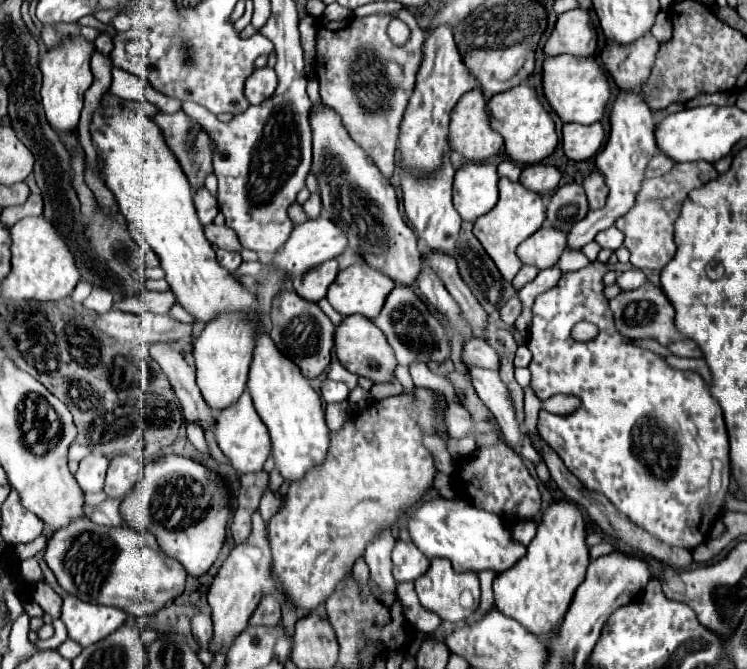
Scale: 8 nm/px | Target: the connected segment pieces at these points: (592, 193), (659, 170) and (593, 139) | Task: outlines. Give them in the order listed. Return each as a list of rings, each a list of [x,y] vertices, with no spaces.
[[[593,170],[585,180],[583,180],[583,188],[587,192],[587,200],[589,200],[589,208],[591,210],[597,210],[597,208],[603,208],[605,206],[605,200],[607,200],[607,184],[605,184],[605,178],[601,176],[601,172]]]
[[[657,152],[653,156],[653,160],[649,160],[649,168],[645,168],[645,178],[653,178],[653,176],[661,176],[665,172],[669,172],[669,168],[673,168],[673,160],[669,160],[665,154]]]
[[[599,122],[581,126],[581,124],[565,124],[563,126],[563,150],[569,160],[589,160],[603,146],[603,126]]]

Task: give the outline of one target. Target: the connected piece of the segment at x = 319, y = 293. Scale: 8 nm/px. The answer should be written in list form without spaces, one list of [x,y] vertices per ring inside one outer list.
[[[327,260],[327,262],[319,264],[317,268],[305,272],[303,276],[295,276],[295,280],[293,280],[295,292],[309,302],[319,302],[321,298],[325,298],[327,288],[335,280],[337,272],[339,272],[337,262]]]

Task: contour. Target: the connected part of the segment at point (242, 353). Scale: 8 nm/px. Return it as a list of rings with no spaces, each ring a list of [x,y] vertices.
[[[227,314],[211,320],[193,344],[197,386],[213,410],[223,410],[239,400],[247,388],[247,374],[255,348],[255,326],[243,314]]]

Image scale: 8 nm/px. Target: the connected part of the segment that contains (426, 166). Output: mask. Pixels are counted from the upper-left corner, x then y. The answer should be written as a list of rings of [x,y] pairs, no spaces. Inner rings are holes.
[[[437,26],[427,30],[425,42],[423,42],[423,60],[417,72],[415,90],[409,98],[401,132],[399,132],[399,150],[403,154],[403,168],[413,168],[415,174],[433,172],[441,166],[441,158],[445,152],[451,152],[451,146],[447,142],[447,130],[449,130],[449,112],[459,102],[459,98],[473,90],[477,86],[477,80],[473,74],[465,68],[461,54],[455,46],[453,34],[449,26]]]

